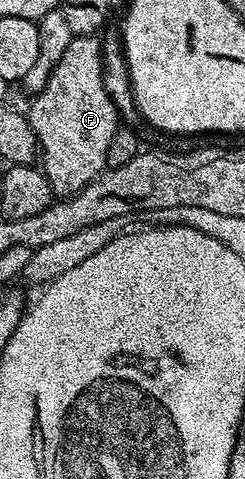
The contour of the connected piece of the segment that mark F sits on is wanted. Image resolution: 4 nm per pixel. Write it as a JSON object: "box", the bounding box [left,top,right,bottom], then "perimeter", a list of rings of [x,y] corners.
{"box":[26,35,121,197],"perimeter":[[[98,35],[73,36],[65,54],[53,66],[48,81],[40,92],[34,93],[31,109],[26,109],[27,121],[39,143],[41,171],[47,177],[52,193],[56,197],[71,197],[95,180],[107,168],[107,151],[113,134],[121,127],[119,111],[113,106],[103,81],[103,45]]]}

